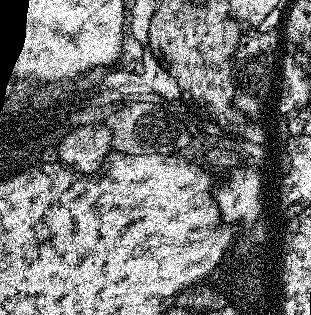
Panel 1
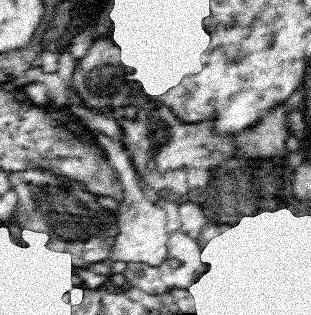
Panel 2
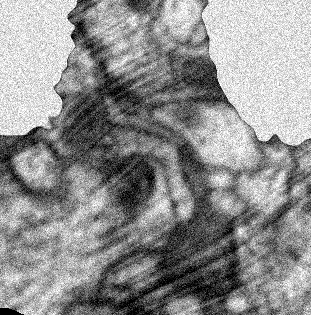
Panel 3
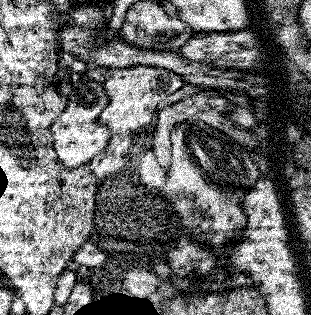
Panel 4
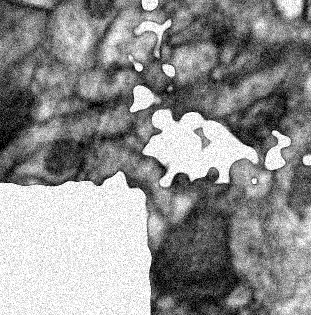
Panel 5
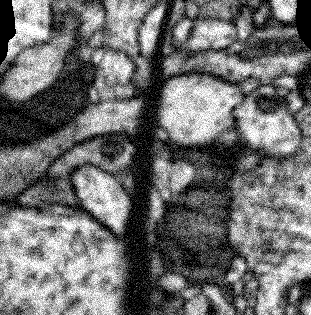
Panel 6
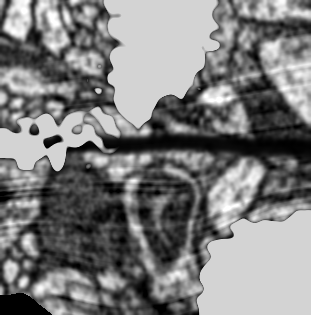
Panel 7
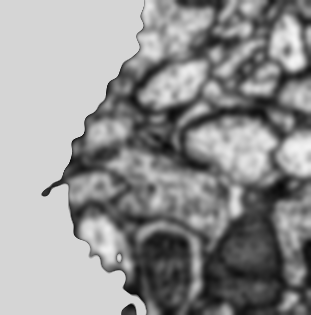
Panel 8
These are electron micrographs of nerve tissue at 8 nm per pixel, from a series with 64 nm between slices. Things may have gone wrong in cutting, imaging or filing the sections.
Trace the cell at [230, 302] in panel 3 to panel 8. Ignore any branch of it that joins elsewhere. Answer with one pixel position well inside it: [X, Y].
[288, 298]

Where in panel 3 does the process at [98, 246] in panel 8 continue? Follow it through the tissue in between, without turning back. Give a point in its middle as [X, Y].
[31, 161]

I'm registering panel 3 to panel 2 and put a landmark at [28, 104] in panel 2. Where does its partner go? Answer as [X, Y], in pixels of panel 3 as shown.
[101, 59]

